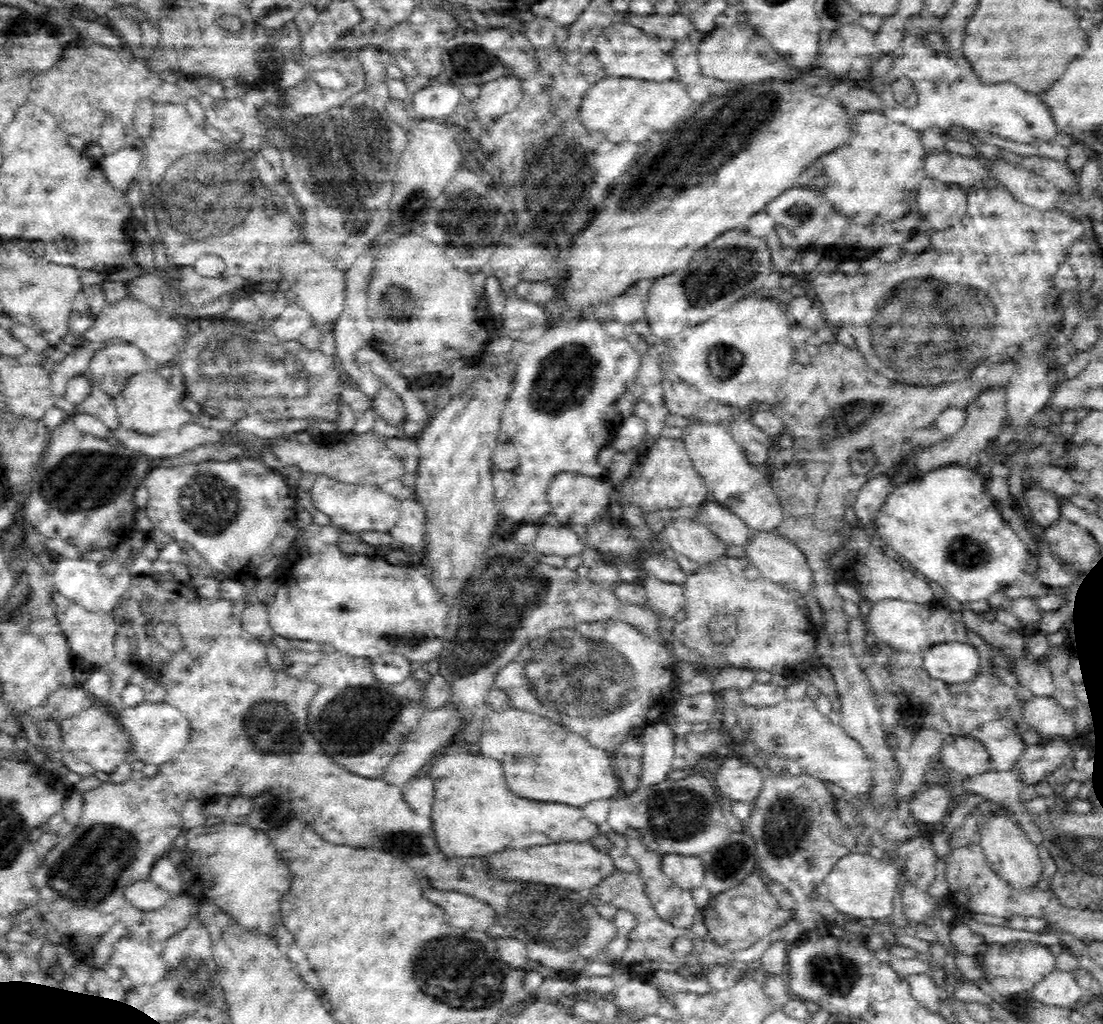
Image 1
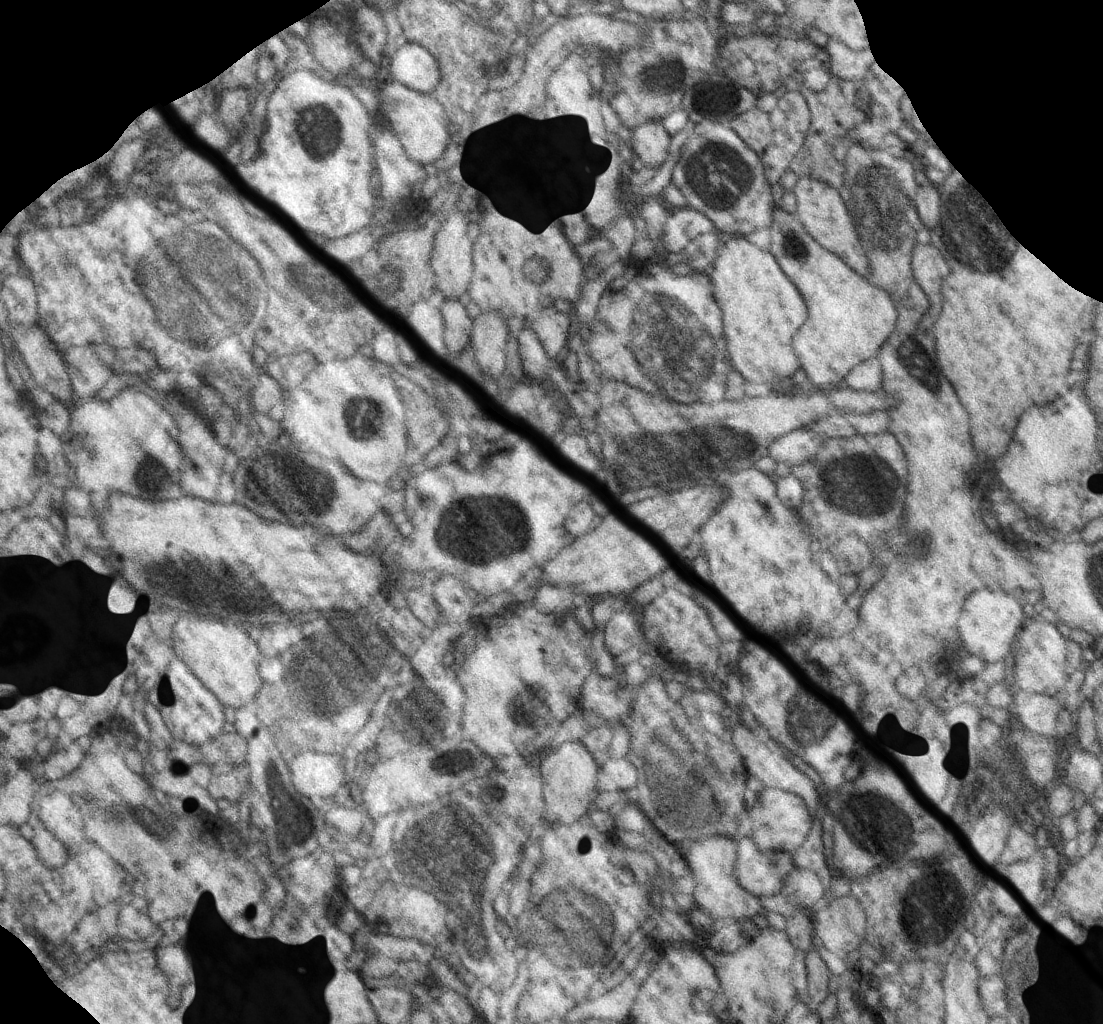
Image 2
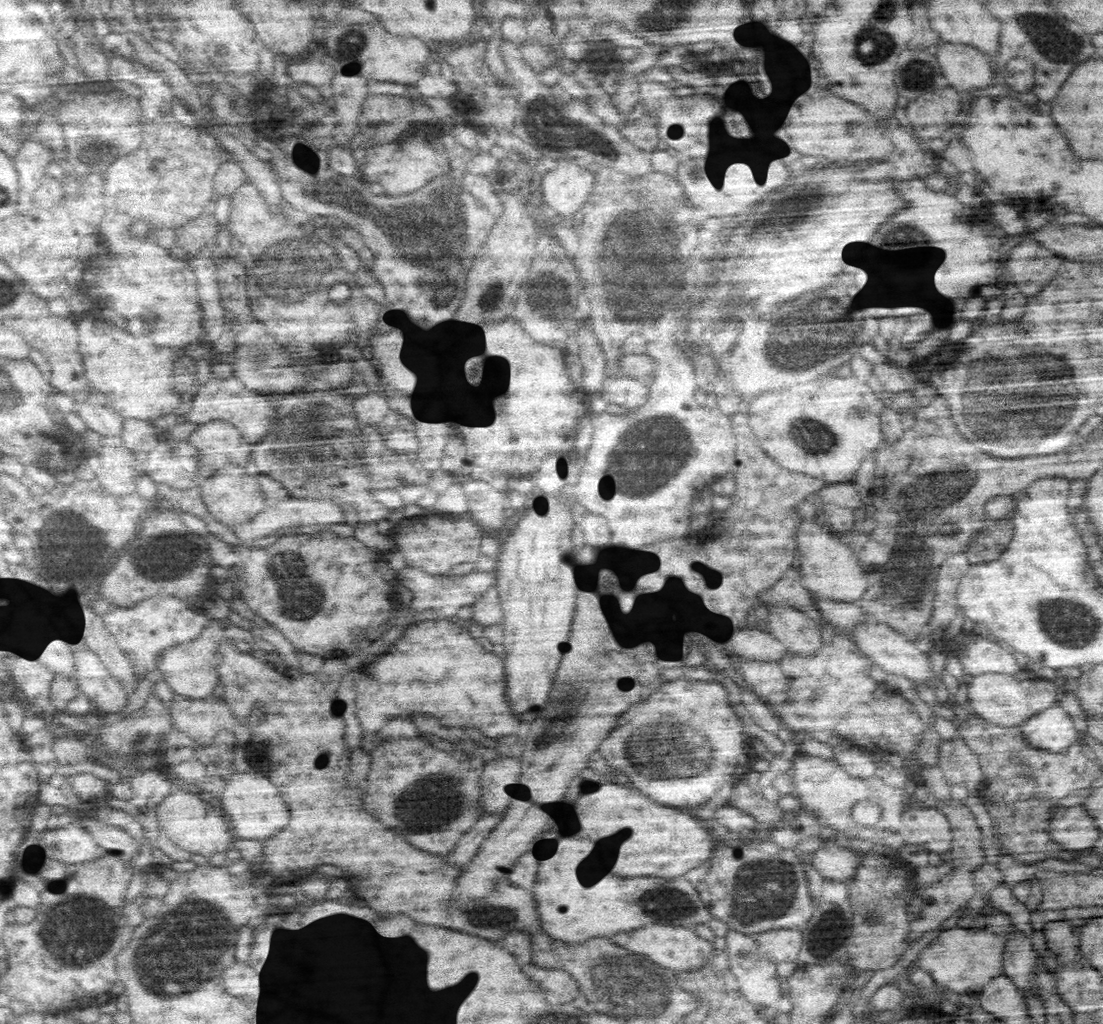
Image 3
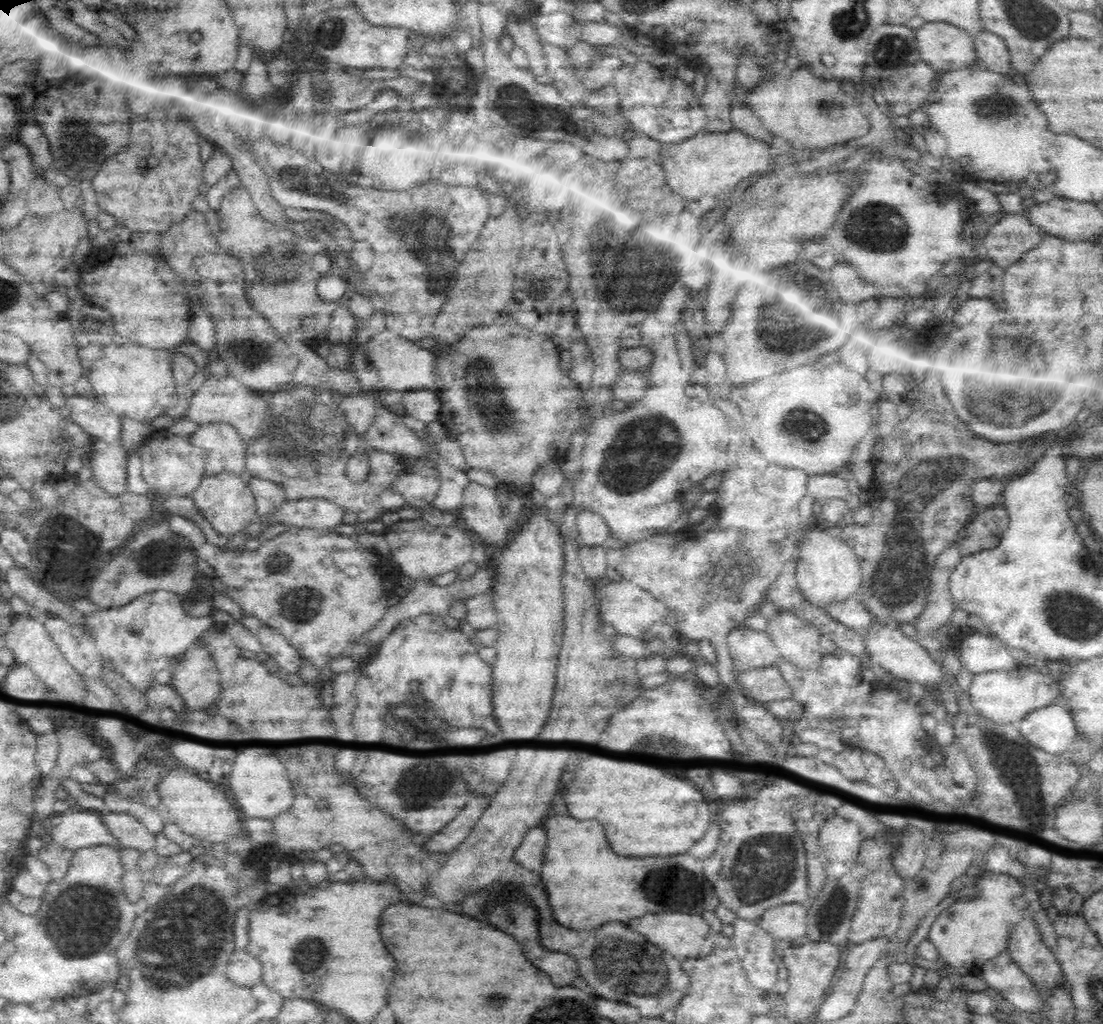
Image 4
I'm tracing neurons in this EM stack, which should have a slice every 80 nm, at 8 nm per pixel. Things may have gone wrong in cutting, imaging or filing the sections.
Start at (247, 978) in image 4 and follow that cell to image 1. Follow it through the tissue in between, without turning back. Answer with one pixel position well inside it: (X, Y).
(148, 897)

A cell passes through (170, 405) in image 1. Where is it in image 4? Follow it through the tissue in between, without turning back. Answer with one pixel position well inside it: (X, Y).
(226, 500)

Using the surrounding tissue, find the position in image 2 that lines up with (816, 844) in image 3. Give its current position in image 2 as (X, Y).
(652, 166)

